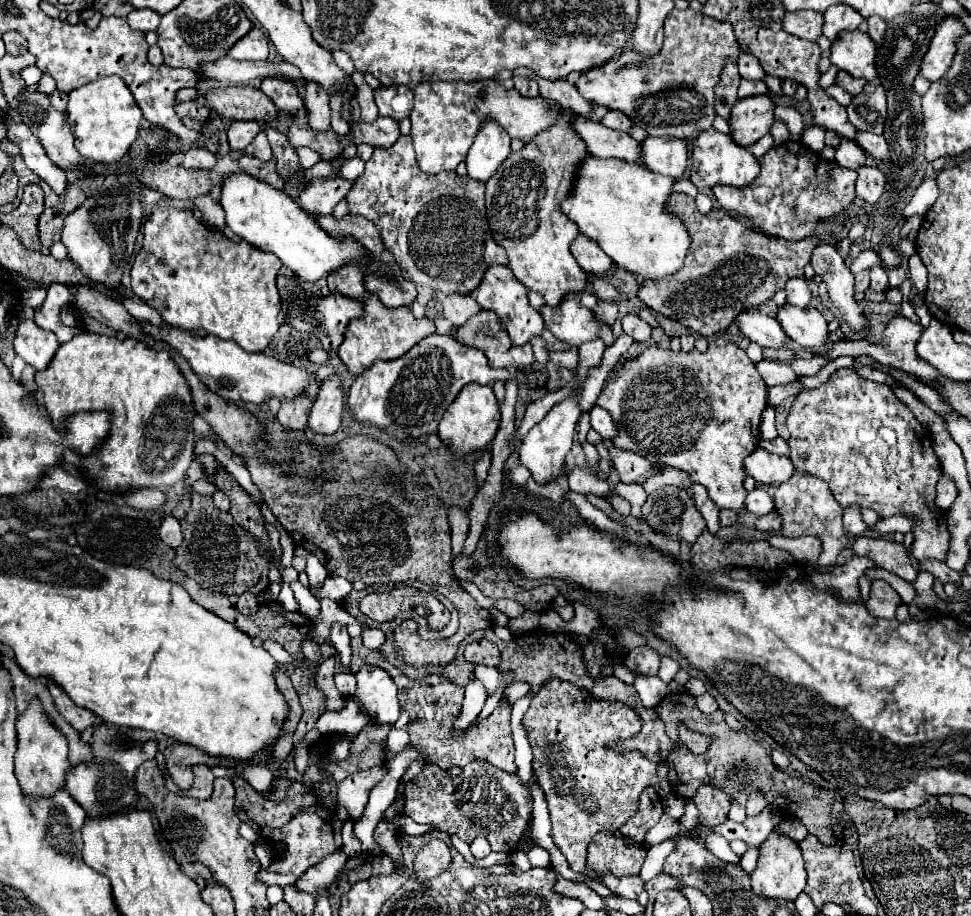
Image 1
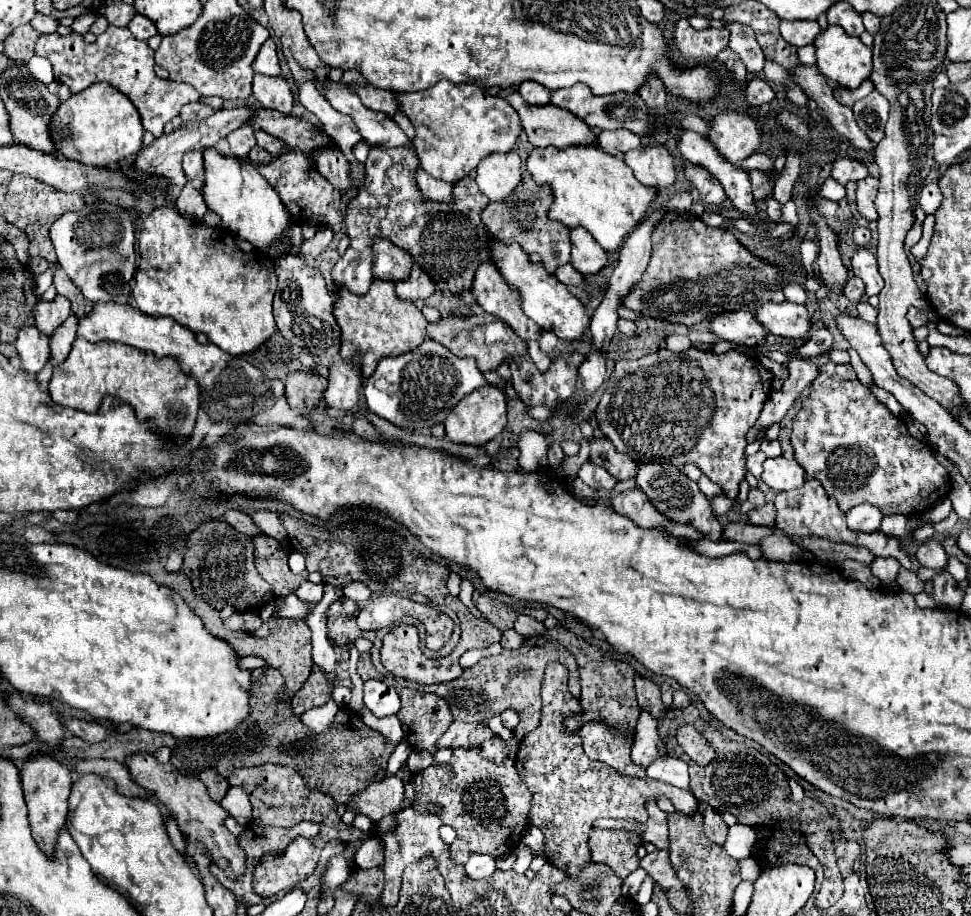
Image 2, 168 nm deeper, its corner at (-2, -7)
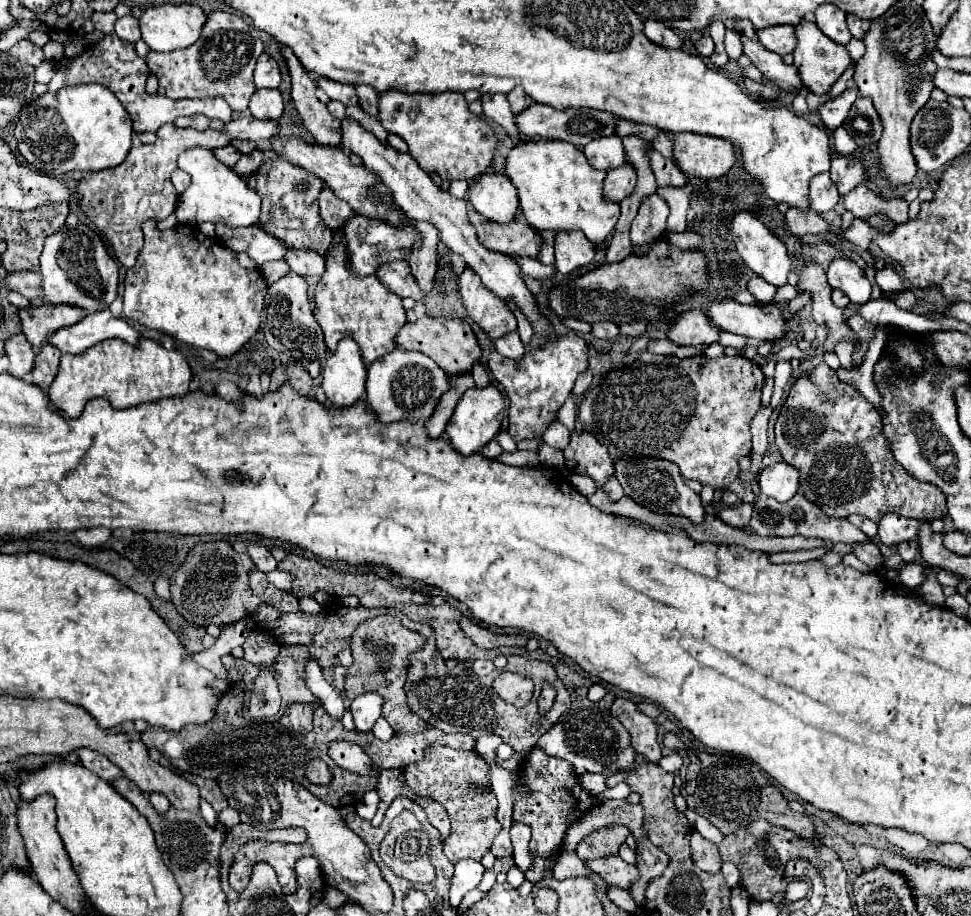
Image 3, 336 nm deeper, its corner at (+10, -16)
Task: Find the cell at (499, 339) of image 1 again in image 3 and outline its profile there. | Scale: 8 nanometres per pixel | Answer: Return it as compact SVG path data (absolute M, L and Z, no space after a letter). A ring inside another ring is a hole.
M424 316L420 320L416 320L414 324L406 324L398 336L396 342L404 348L404 350L418 350L426 356L430 356L444 372L458 376L458 374L468 374L474 366L474 362L480 360L482 356L482 348L476 340L476 334L472 332L470 324L466 320L460 318L430 318Z

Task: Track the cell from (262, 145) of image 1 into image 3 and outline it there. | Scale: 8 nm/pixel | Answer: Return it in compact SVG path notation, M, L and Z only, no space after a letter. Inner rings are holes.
M252 152L238 160L238 172L242 172L242 176L246 176L246 172L256 172L260 166L262 166L262 152Z

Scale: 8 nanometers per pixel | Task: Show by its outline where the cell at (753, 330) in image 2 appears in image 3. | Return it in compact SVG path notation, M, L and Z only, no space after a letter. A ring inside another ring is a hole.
M686 312L670 328L668 338L680 346L708 346L718 340L720 332L704 312Z

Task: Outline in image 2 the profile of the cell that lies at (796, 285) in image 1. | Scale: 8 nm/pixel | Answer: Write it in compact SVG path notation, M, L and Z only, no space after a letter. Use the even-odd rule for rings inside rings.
M796 281L784 283L782 291L784 291L784 297L792 303L806 303L806 289L802 285L798 285Z

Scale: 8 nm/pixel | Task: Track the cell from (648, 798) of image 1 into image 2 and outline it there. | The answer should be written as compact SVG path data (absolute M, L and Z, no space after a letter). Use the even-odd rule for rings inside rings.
M654 799L646 801L648 821L642 825L642 841L652 843L658 849L670 849L668 843L668 825L666 825L666 813L658 809Z

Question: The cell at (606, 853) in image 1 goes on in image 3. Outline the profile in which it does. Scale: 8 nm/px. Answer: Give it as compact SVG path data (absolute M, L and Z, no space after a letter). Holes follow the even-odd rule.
M606 826L600 828L596 832L592 832L590 836L586 836L578 846L576 846L576 854L582 862L590 862L596 858L608 858L608 856L616 856L620 846L626 842L626 838L630 836L630 830L626 826Z

